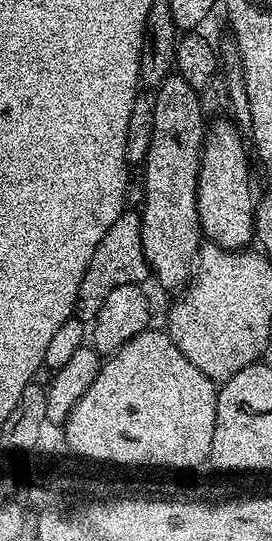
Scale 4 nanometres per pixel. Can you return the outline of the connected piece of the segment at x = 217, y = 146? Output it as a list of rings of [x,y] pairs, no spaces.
[[[217,120],[206,129],[205,146],[201,150],[197,181],[197,211],[201,233],[212,245],[224,250],[246,249],[255,238],[255,193],[249,187],[249,154],[245,151],[245,142],[241,137],[242,131],[232,121]]]

